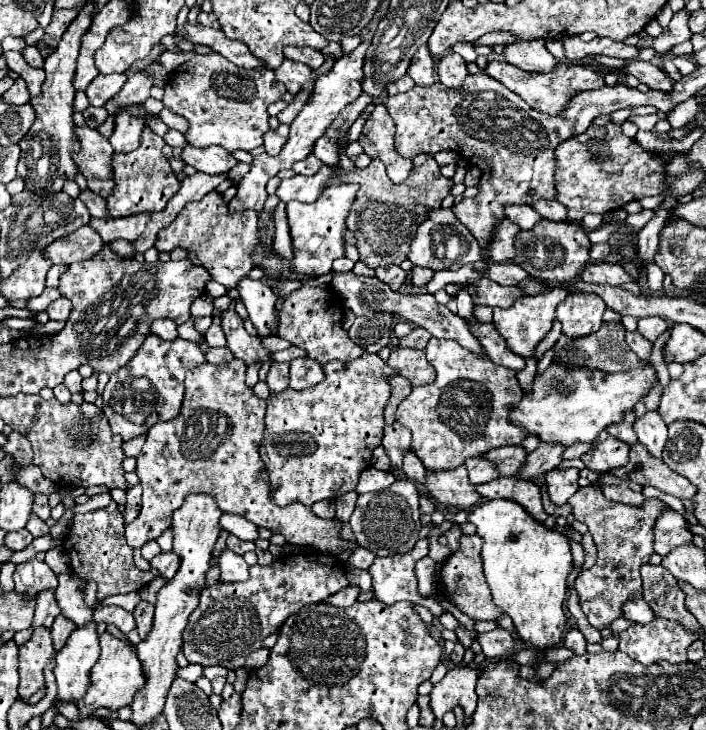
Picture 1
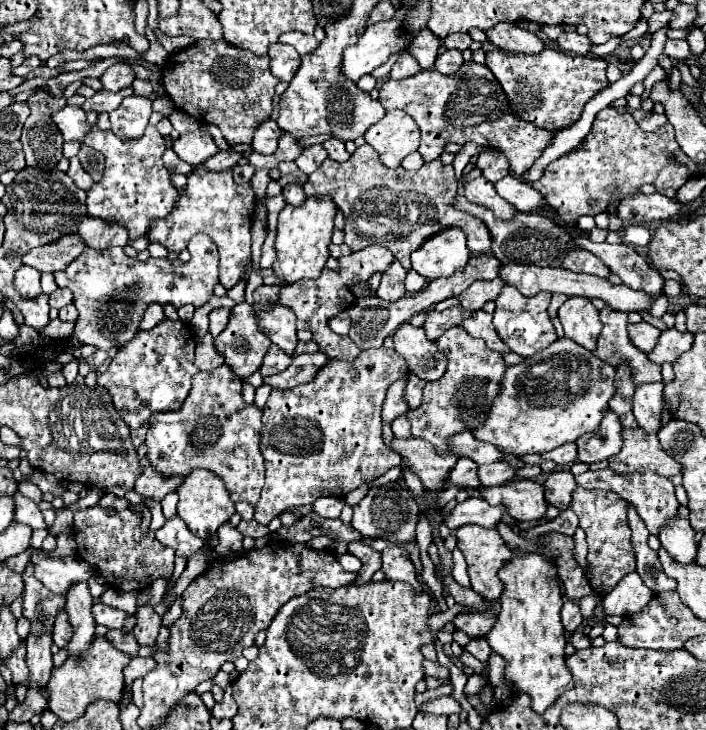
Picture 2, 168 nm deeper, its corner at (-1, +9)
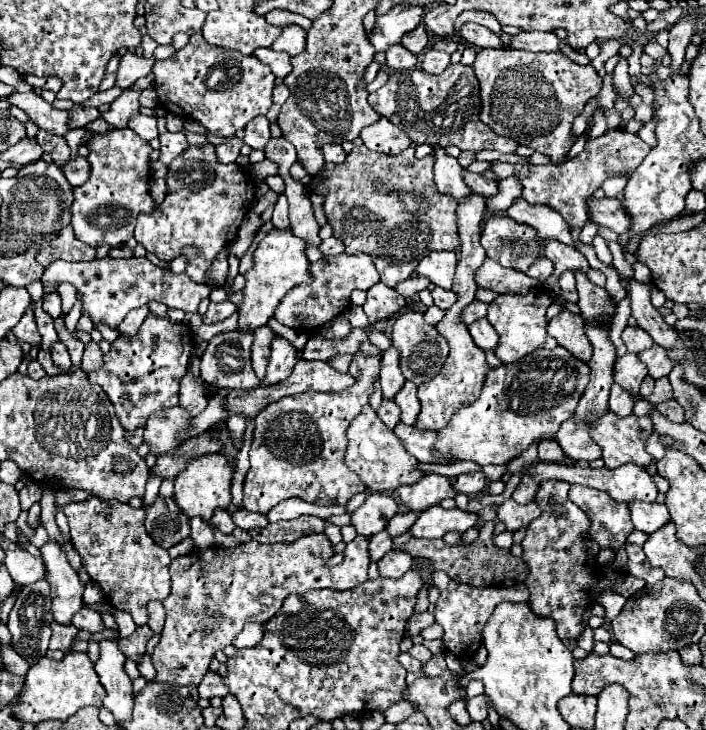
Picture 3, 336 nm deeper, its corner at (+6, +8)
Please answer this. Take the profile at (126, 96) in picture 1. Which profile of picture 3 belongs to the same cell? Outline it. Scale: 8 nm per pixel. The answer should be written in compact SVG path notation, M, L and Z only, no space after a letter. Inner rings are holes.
M75 105L75 107L69 111L69 129L79 129L79 127L83 127L83 125L99 119L99 111L103 113L107 107L109 107L109 105L103 105L101 109L99 109L99 107L97 107L97 109L93 109L93 107L89 109L89 107Z

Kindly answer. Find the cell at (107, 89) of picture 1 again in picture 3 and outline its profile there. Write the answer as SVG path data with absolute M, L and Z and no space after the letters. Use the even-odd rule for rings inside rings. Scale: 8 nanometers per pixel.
M125 53L121 63L119 63L119 69L117 69L117 81L115 85L121 87L121 89L127 89L131 87L137 79L141 77L147 77L153 69L153 63L155 63L155 57L143 57L143 55L137 55L137 53Z

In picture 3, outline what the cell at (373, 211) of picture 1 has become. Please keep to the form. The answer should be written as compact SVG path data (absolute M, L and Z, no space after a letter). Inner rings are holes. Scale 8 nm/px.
M361 145L353 147L343 163L327 163L325 171L319 177L327 177L327 181L317 185L313 191L323 193L325 197L323 207L327 221L333 227L333 235L345 243L345 251L349 255L371 255L385 285L395 287L397 283L405 281L413 273L417 263L431 251L455 251L459 247L459 235L455 225L457 201L437 191L433 181L433 155L417 159L411 147L397 155L385 155Z

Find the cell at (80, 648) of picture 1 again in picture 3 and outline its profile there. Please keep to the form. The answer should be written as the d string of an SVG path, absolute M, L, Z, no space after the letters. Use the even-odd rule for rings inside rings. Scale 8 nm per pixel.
M49 539L39 551L45 563L45 579L51 585L53 619L67 625L75 611L83 607L83 585L57 539Z

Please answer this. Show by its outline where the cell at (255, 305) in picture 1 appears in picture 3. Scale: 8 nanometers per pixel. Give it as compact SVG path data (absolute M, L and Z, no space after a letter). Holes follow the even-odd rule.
M277 337L277 339L273 341L271 359L269 359L267 373L265 373L265 379L261 381L261 385L275 385L275 383L285 381L285 379L291 375L295 363L297 363L295 349L287 343L287 339Z

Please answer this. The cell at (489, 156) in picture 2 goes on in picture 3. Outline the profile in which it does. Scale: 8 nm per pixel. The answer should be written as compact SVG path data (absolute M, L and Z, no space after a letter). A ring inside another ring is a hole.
M613 129L593 141L587 141L585 149L573 157L567 159L563 165L511 165L511 163L501 163L495 161L493 163L493 173L497 173L499 179L505 177L517 177L523 193L521 197L529 203L541 203L547 207L553 207L557 213L561 213L561 217L567 221L570 228L582 229L588 221L586 210L586 199L591 197L605 179L609 179L611 175L617 173L633 173L635 167L645 159L645 155L649 153L649 145L643 143L637 135L627 133L623 129Z

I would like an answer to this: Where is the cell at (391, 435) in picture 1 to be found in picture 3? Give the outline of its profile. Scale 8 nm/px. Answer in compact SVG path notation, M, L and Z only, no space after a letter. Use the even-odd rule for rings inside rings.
M389 347L383 353L379 379L381 379L381 387L383 387L383 397L385 399L393 399L397 395L397 391L403 387L405 377L403 377L403 373L399 369L399 351L395 347Z

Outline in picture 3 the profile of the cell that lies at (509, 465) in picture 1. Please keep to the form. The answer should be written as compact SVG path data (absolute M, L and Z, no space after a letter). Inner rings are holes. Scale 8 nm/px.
M397 423L393 433L403 441L405 449L421 463L433 463L433 443L437 439L435 431L421 431L415 427L409 427L405 423Z

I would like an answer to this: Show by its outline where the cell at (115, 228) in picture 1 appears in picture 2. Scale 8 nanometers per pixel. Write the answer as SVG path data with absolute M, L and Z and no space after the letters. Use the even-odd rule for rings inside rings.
M84 216L78 234L84 238L84 242L90 248L112 248L112 246L126 246L128 244L128 228L118 222L108 222L102 218Z

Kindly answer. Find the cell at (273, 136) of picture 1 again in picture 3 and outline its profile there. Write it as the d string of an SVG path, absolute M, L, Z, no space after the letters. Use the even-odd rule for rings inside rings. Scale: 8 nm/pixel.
M257 117L257 119L247 123L245 137L243 137L245 145L249 145L251 149L263 149L269 139L271 139L271 135L269 135L269 121L267 121L267 117Z

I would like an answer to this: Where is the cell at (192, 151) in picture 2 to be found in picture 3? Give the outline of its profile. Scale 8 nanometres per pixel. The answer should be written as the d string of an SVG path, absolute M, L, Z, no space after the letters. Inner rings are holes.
M171 131L161 133L159 135L159 143L161 143L159 161L165 163L165 165L169 165L177 155L181 155L181 151L185 151L185 147L189 147L187 141L185 141L185 135L171 133Z

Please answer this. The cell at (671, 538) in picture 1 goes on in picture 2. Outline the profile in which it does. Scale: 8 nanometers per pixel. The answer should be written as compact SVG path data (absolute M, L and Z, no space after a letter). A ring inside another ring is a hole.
M604 468L604 470L588 470L580 476L576 476L576 482L584 488L604 488L604 490L612 490L616 494L620 494L624 500L636 504L636 508L640 510L640 518L646 522L648 526L648 532L658 536L660 530L664 526L668 526L676 516L678 516L678 508L680 508L680 502L676 500L676 494L674 494L674 484L664 478L664 476L656 476L656 474L648 474L648 472L640 472L640 474L616 474L612 472L610 468Z

